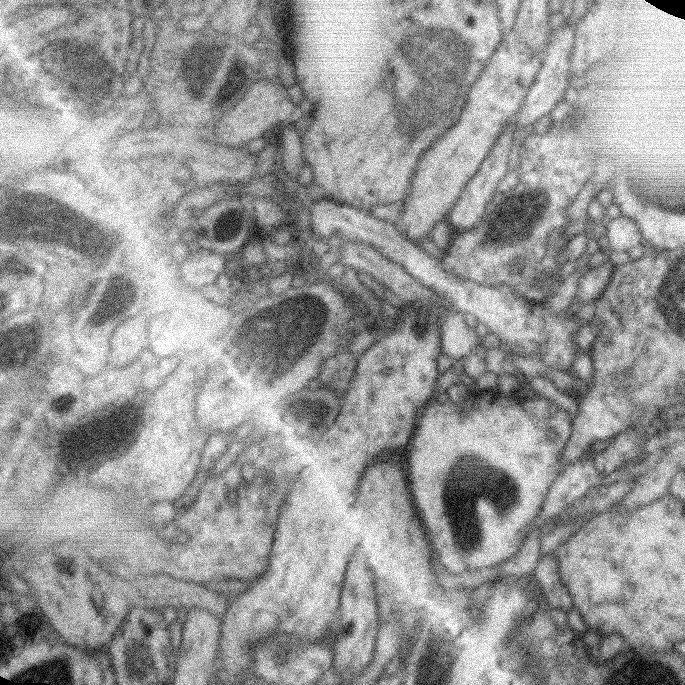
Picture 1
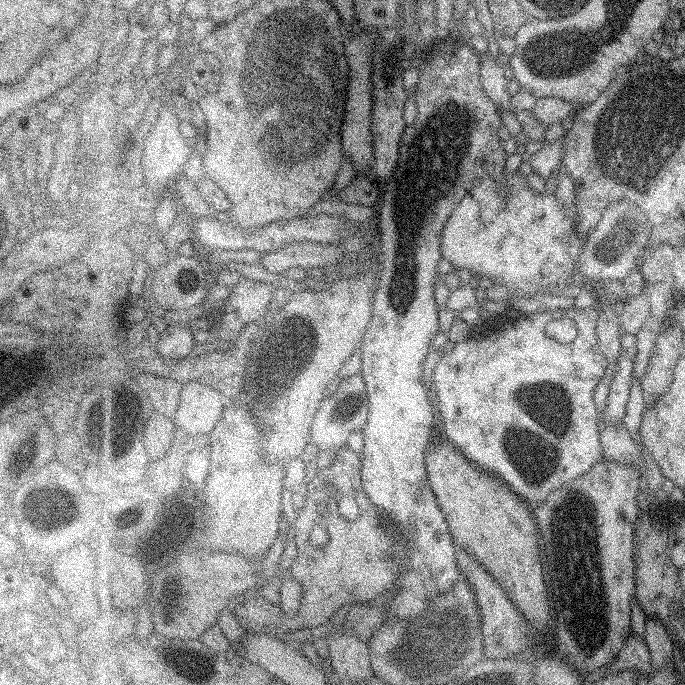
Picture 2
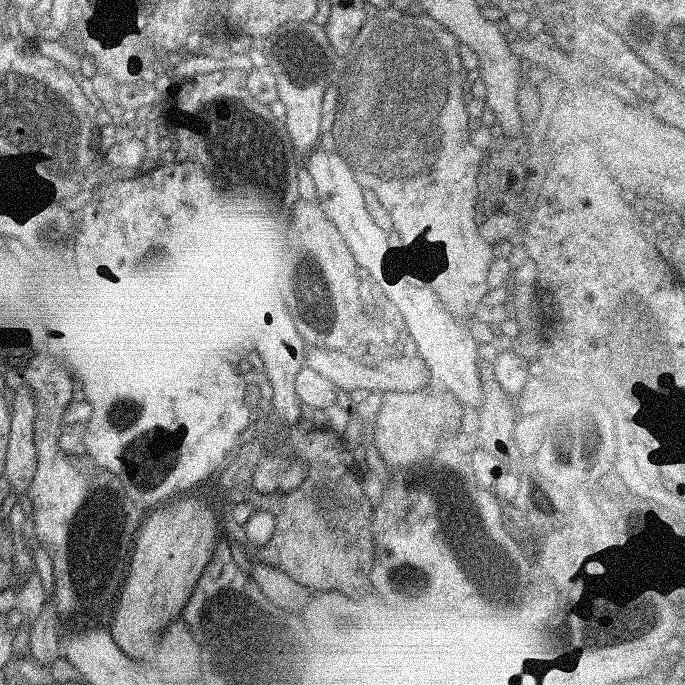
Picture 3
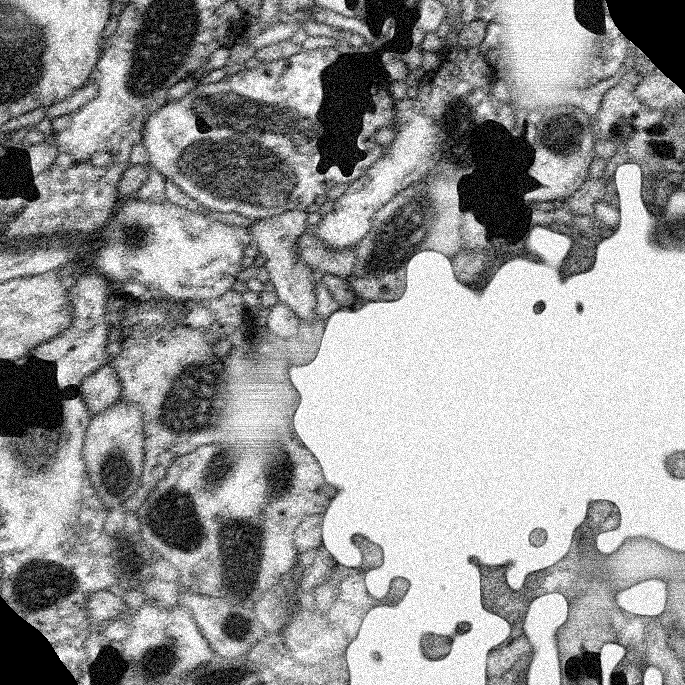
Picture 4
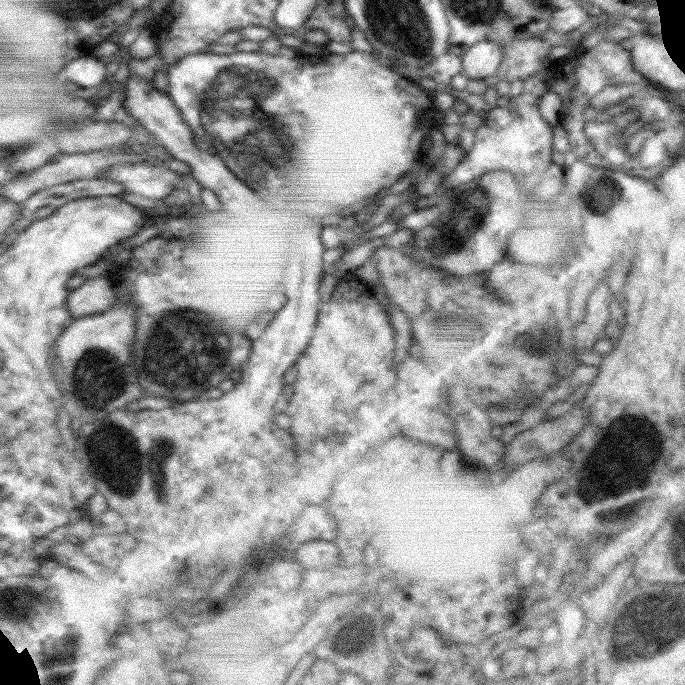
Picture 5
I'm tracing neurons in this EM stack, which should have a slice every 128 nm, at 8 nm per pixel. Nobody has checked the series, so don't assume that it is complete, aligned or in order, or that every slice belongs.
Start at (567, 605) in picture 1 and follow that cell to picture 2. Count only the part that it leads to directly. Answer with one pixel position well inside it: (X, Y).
(616, 446)

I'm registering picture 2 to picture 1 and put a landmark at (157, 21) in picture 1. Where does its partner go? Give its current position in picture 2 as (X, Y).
(28, 130)

